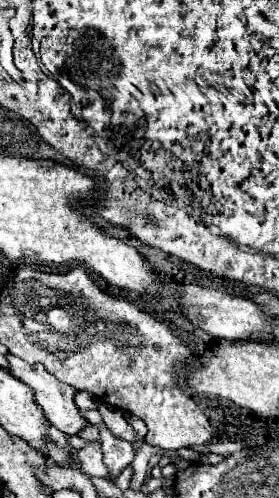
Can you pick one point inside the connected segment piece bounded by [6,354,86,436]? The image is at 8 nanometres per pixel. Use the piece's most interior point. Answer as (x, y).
(54, 397)

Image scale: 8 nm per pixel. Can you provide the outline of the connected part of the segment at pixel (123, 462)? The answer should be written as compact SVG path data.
M108 428L100 432L100 442L102 442L102 452L104 452L104 464L108 466L110 476L116 478L134 460L134 448L130 442L114 436Z

